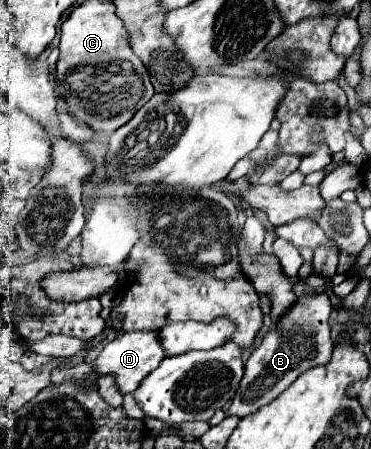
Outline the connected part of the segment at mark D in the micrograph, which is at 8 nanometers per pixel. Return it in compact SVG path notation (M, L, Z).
M155 331L155 333L119 333L113 341L109 341L109 343L103 347L103 351L97 355L97 359L93 361L93 363L95 363L93 371L95 371L99 377L113 375L119 393L121 393L121 395L127 395L127 393L131 393L133 389L137 389L137 387L141 385L141 381L165 359L163 347L159 345L157 339L159 339L159 337L157 337L157 331Z

